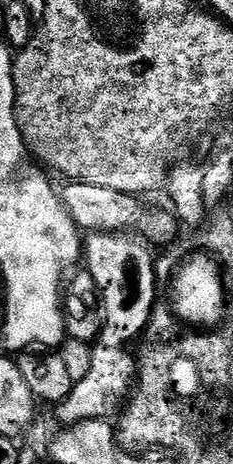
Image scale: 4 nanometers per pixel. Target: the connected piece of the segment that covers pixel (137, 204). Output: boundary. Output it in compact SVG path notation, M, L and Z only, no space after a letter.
M67 181L65 185L60 190L62 203L83 232L133 232L147 243L155 242L162 246L160 248L169 247L179 237L180 222L169 209L157 210L154 206L145 206L133 194L116 192L112 188L96 188L96 184Z

